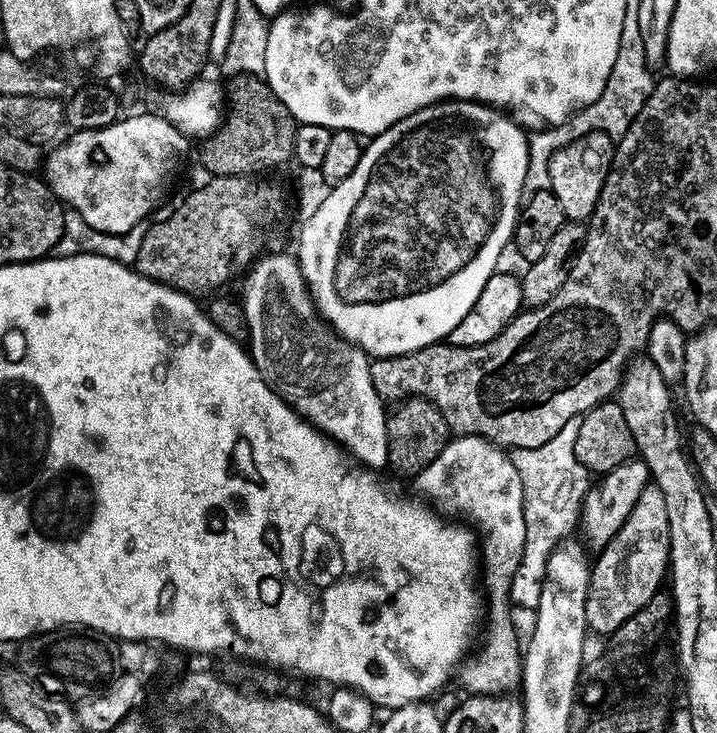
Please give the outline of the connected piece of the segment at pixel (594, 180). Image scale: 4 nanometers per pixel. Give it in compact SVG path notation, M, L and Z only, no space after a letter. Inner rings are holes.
M588 130L564 144L548 160L550 191L556 195L565 217L572 222L584 222L589 219L599 192L604 188L608 169L612 166L614 140L600 130Z

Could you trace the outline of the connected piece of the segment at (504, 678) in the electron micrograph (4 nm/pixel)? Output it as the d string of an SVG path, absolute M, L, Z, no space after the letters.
M457 435L449 439L442 454L438 454L430 466L415 473L414 480L417 490L421 492L417 493L425 501L445 513L467 518L482 533L482 584L486 589L488 633L484 636L480 653L477 656L469 655L463 661L458 680L460 676L461 682L472 694L507 693L522 680L522 640L516 637L516 628L508 613L512 575L518 570L526 550L522 478L518 470L514 470L511 455L500 445L482 436Z

